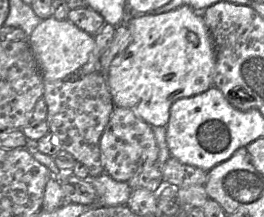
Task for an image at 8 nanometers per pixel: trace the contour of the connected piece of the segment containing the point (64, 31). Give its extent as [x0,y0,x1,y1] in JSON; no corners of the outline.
[28,16,95,81]

